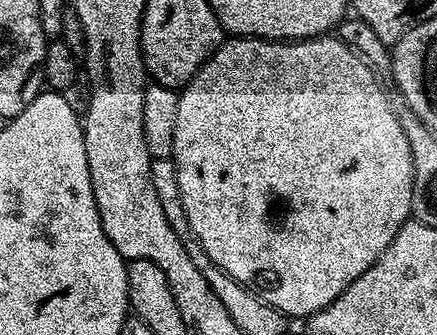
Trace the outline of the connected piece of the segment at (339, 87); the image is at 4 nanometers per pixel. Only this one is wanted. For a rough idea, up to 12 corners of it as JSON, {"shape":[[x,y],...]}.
{"shape":[[334,35],[224,39],[177,186],[288,318],[412,215],[413,154]]}

